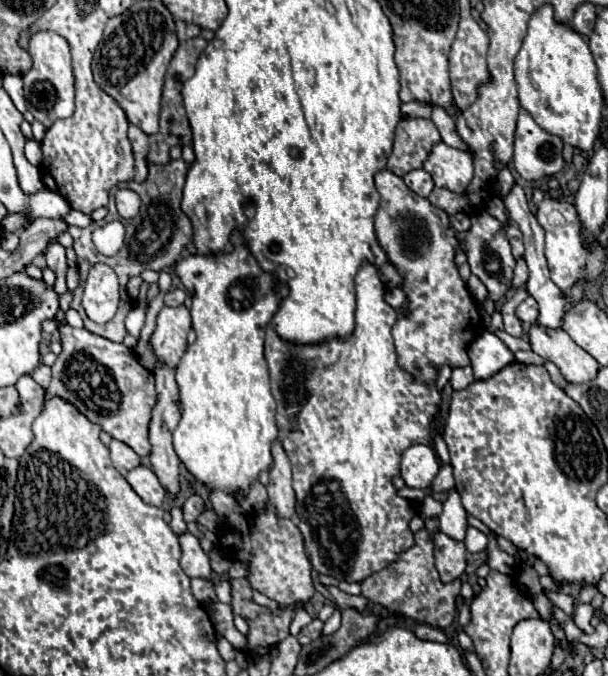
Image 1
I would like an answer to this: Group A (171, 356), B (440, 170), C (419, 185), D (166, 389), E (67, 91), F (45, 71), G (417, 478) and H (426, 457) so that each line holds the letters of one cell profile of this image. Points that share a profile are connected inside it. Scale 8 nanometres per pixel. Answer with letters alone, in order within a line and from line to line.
A
B
C
D
E F
G H

